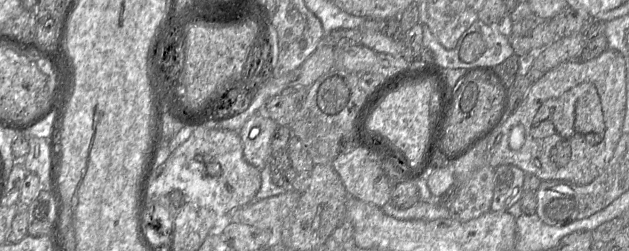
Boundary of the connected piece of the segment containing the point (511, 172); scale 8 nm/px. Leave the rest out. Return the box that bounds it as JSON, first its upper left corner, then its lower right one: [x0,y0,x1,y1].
[492,164,525,211]

